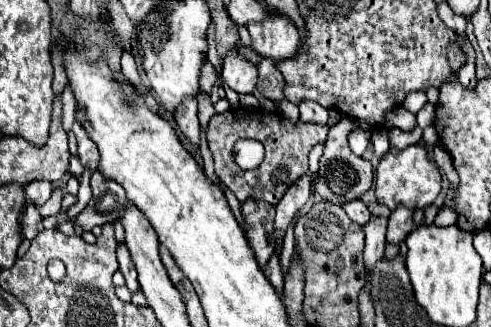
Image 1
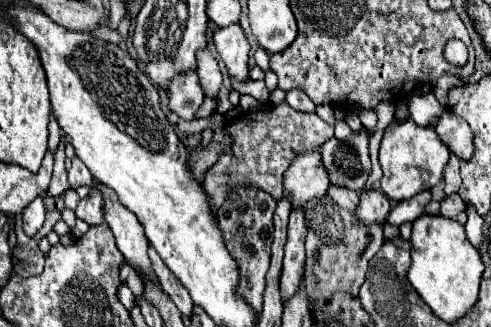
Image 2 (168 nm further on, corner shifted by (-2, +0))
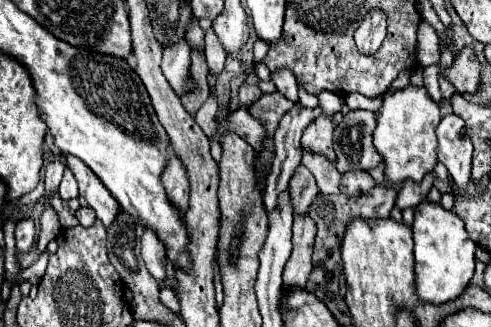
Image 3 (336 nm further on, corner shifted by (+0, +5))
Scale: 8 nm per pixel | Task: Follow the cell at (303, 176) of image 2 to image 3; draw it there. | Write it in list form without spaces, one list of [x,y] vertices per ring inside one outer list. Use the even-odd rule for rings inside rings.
[[[318,116],[312,124],[308,124],[308,128],[302,134],[302,146],[324,154],[326,158],[334,160],[334,150],[332,150],[332,132],[334,132],[334,124],[328,116]]]

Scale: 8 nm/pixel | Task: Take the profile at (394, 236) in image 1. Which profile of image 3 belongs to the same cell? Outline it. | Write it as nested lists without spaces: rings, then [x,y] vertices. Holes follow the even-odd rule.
[[[428,174],[424,176],[422,182],[412,182],[412,180],[406,180],[402,190],[398,192],[398,198],[396,198],[396,206],[400,210],[406,210],[406,208],[414,208],[418,206],[420,202],[426,200],[430,188],[432,188],[432,180],[434,180],[434,174]]]

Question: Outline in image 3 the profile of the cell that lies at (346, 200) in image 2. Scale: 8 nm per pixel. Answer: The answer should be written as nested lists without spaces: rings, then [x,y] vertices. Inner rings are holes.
[[[302,148],[302,166],[306,166],[314,178],[316,184],[320,188],[322,194],[338,194],[338,182],[340,182],[340,172],[336,170],[334,162],[330,162],[328,158],[324,158],[322,154],[310,154]]]

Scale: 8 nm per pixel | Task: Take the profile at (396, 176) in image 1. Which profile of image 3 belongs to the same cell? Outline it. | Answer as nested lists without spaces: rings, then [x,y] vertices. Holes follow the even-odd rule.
[[[406,86],[396,92],[386,92],[378,110],[378,126],[374,130],[374,146],[382,154],[386,164],[386,176],[392,182],[404,182],[412,178],[420,182],[424,174],[436,166],[436,126],[440,124],[440,106],[428,96],[426,88]]]

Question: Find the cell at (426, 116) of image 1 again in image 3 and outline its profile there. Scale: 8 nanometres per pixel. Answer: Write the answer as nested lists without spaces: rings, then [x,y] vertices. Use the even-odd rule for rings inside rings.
[[[446,114],[436,128],[438,134],[438,160],[448,168],[458,190],[466,188],[472,168],[472,142],[466,134],[462,118]]]

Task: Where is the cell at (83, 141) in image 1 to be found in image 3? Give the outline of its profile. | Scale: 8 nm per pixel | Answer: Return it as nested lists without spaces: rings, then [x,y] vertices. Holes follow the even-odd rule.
[[[66,168],[64,172],[64,178],[62,178],[62,184],[58,188],[58,194],[62,198],[62,202],[66,200],[72,200],[72,198],[78,198],[78,184],[74,184],[74,176],[72,172]]]

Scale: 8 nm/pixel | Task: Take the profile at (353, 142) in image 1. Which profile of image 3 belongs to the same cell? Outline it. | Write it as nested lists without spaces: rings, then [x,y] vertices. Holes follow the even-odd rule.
[[[320,92],[318,94],[318,104],[322,108],[322,114],[326,114],[326,116],[340,112],[340,102],[342,100],[338,94],[332,94],[332,92]]]

